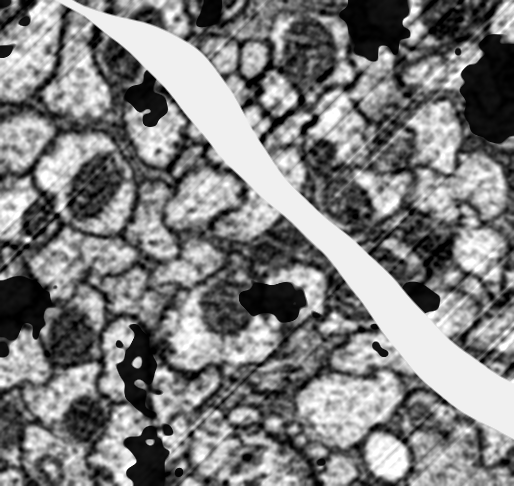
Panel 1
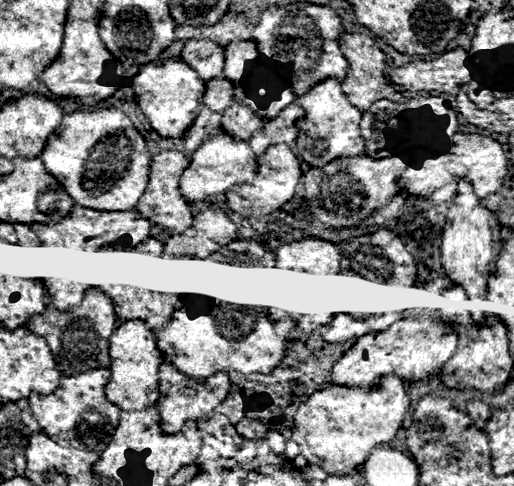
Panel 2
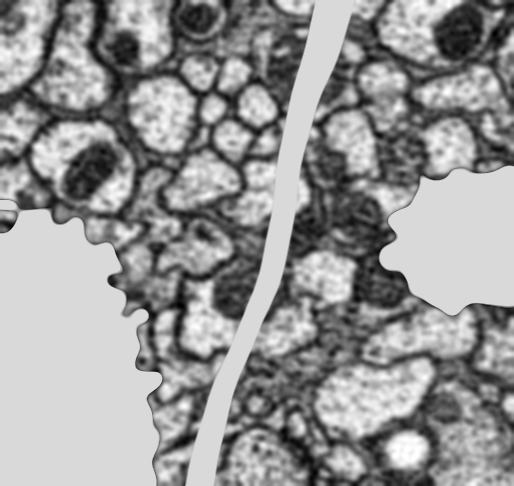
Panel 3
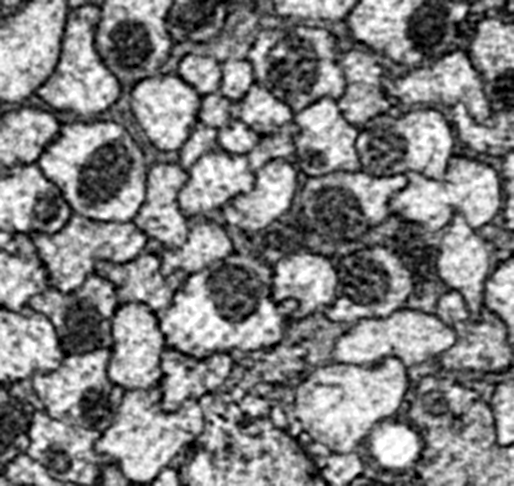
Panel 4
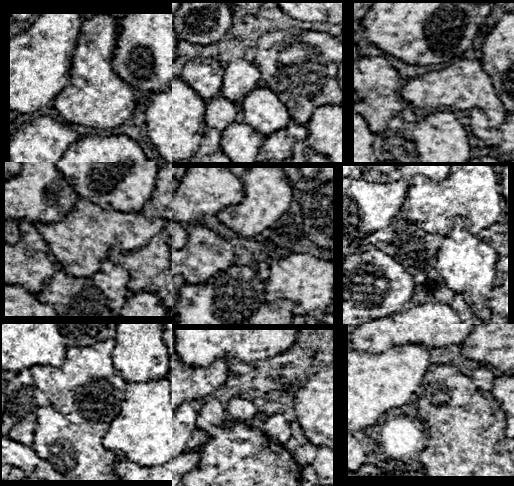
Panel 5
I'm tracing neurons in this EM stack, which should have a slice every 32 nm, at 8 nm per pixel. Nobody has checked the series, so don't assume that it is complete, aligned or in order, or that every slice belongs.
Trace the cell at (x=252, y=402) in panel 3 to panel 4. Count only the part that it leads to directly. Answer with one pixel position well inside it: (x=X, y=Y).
(x=255, y=407)

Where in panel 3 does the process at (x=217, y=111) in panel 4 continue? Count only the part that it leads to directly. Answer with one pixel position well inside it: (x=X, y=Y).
(x=212, y=108)

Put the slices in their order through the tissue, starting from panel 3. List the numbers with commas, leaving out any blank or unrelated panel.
3, 5, 1, 2, 4

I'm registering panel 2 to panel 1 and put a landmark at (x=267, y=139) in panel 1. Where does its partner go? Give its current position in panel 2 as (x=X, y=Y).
(x=257, y=138)

